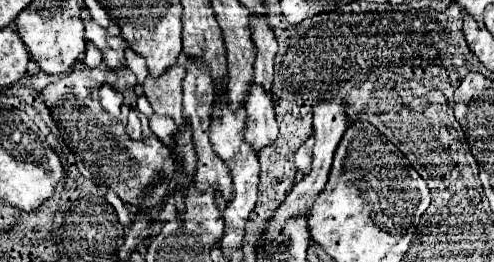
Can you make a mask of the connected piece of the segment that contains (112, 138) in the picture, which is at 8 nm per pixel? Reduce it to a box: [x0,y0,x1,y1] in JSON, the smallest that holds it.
[41,65,175,209]

